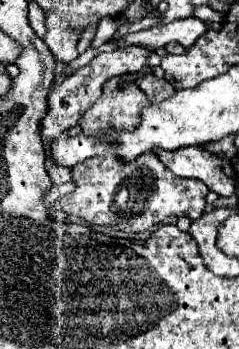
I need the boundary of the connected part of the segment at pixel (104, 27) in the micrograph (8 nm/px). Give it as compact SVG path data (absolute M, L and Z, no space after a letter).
M104 17L104 19L98 23L98 28L95 37L90 44L90 48L98 48L106 43L116 31L118 31L118 27L116 27L114 19L112 19L112 17Z

